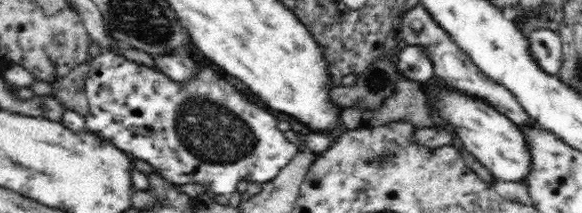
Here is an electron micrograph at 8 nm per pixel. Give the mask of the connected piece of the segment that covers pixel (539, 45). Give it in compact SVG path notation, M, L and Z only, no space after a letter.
M535 30L528 35L531 57L541 70L558 75L563 64L562 41L557 30Z

